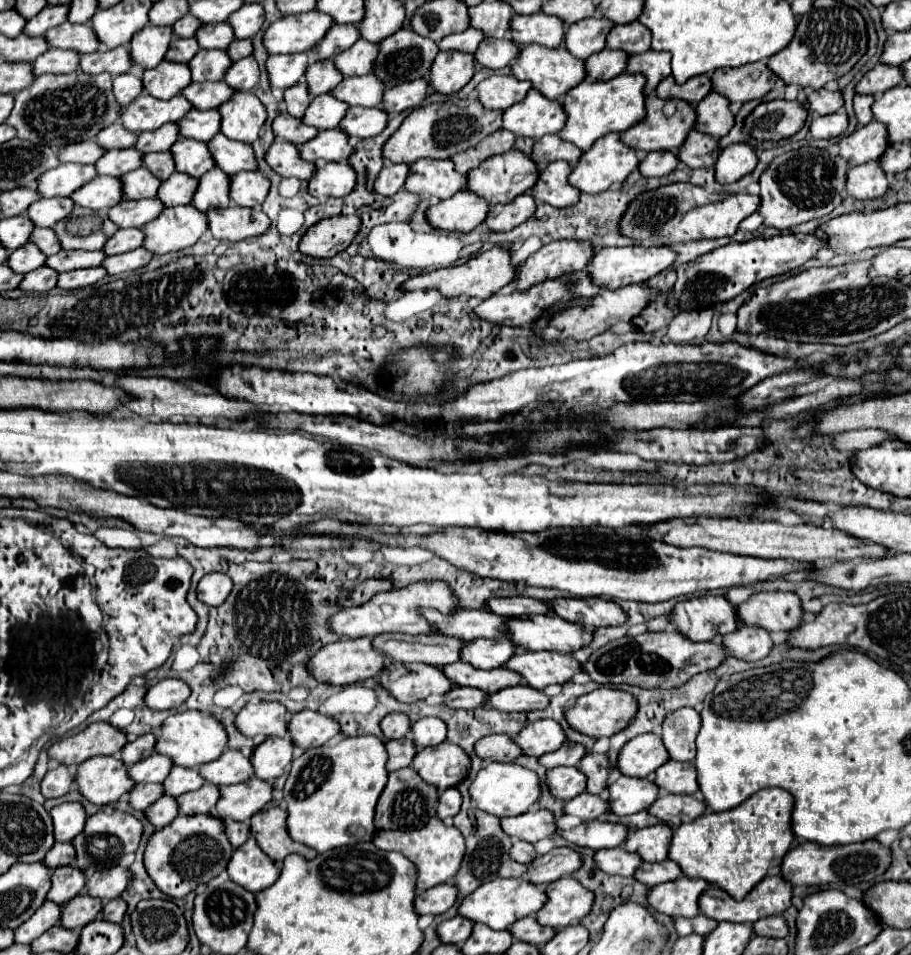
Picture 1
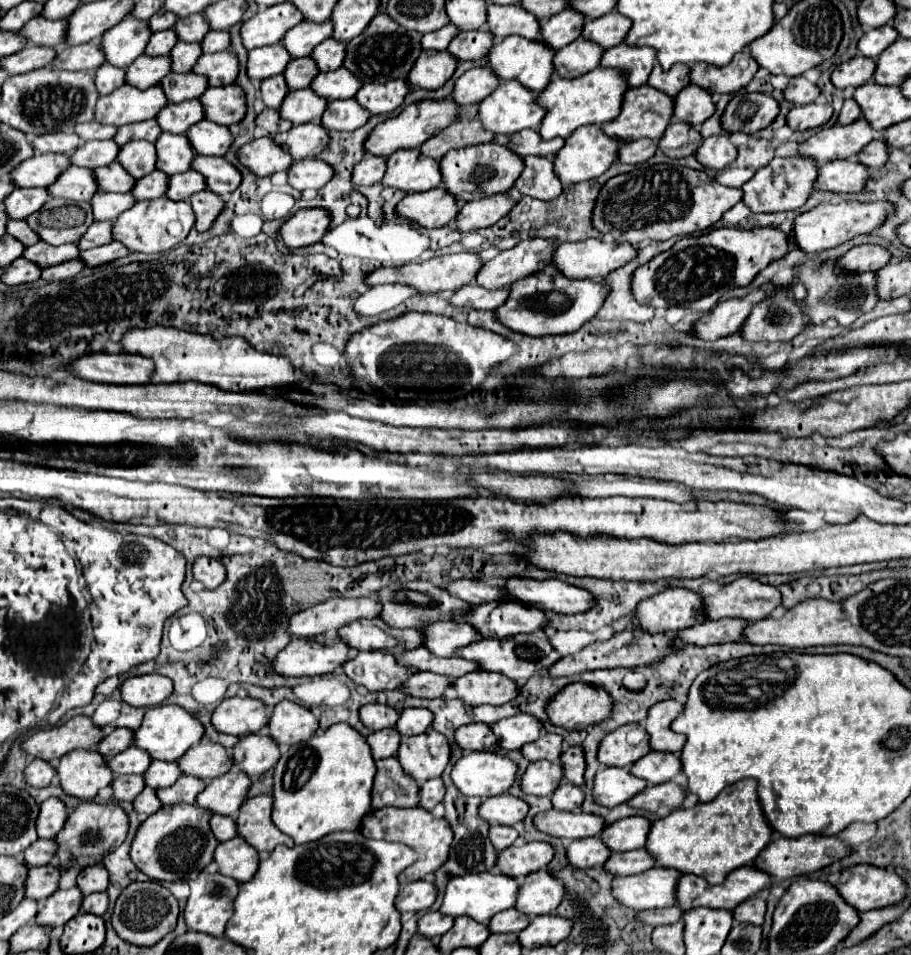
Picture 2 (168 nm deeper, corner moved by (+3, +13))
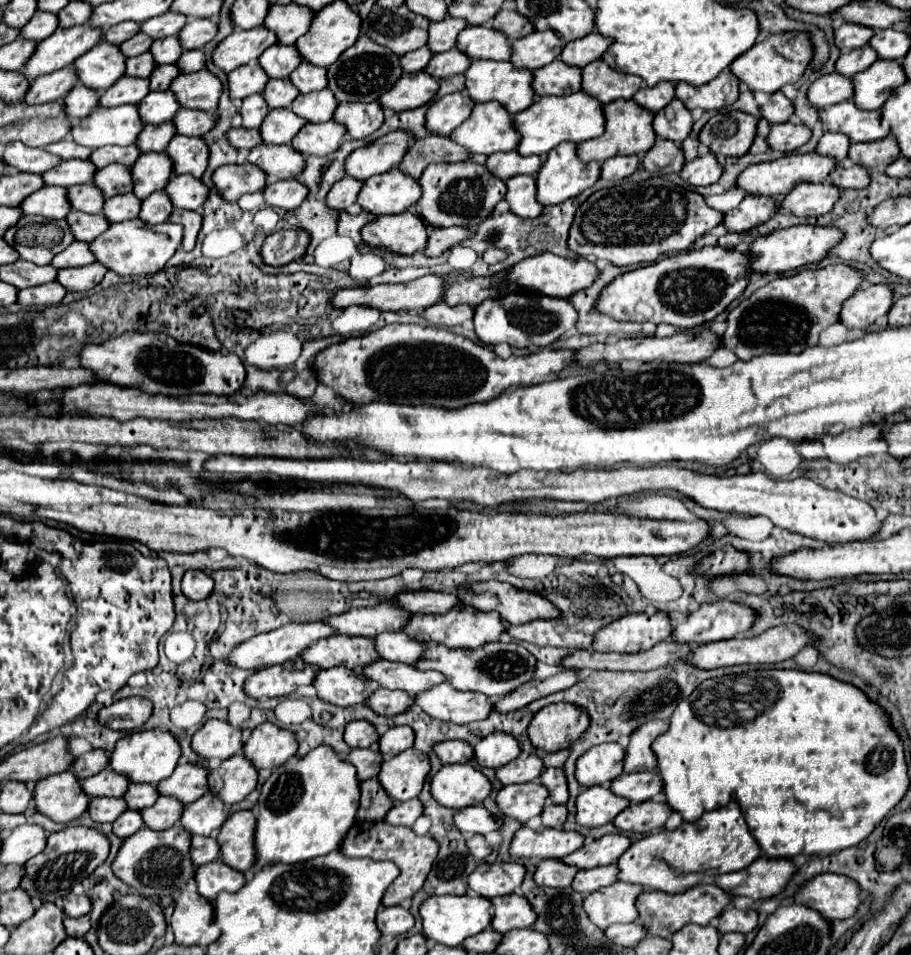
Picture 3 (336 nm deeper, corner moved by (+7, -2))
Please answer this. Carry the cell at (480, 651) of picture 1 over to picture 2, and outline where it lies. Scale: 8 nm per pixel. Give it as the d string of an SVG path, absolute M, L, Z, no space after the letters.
M436 622L422 628L422 632L426 636L424 646L436 656L452 656L456 648L464 648L464 644L472 644L472 640L482 640L482 636L476 636L476 630L464 622Z

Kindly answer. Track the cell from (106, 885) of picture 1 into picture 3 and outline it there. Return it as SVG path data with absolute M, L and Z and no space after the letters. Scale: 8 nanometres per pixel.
M68 895L64 899L64 915L66 917L82 917L88 915L92 909L92 903L86 895Z

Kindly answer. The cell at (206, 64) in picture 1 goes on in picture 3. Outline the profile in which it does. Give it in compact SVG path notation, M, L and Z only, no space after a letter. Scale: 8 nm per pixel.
M156 65L150 75L150 91L166 91L172 79L178 75L176 65Z

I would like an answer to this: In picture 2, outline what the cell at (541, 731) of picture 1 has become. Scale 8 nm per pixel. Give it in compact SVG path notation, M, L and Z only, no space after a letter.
M516 714L510 718L504 718L492 726L498 746L504 750L518 750L528 742L534 742L540 732L544 730L542 722L528 714Z

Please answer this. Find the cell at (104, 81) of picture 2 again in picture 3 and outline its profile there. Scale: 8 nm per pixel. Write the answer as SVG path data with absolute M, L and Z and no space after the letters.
M74 85L72 91L68 91L68 95L64 99L64 107L66 107L64 113L72 121L84 119L84 117L88 117L98 107L98 99L100 99L98 91L90 91L88 87Z

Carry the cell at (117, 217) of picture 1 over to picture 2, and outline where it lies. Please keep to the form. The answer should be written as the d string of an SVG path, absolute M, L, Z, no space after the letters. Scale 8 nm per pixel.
M96 192L92 198L92 210L96 220L116 220L120 212L126 212L136 204L132 200L132 194L108 194L108 192Z

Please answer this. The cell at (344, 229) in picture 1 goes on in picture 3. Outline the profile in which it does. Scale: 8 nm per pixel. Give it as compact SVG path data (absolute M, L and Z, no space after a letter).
M284 229L268 235L260 247L260 257L266 265L286 265L290 261L302 259L308 247L308 233L300 229Z

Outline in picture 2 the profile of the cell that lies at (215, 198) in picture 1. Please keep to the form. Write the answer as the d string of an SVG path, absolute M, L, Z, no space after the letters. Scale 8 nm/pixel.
M188 170L184 174L176 174L170 178L170 188L166 192L166 196L170 200L190 200L192 194L206 190L208 186L204 184L204 176L200 176L200 172L196 170Z

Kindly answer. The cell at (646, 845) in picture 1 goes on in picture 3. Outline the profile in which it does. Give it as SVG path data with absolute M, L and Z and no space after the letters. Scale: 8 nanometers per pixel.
M622 833L604 835L592 843L582 845L578 851L574 851L572 855L566 855L560 861L578 869L610 865L610 863L616 863L616 859L630 847L630 843L632 841Z

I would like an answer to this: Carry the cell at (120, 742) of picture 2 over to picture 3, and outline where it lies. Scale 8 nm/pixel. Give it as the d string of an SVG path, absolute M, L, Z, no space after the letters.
M94 749L94 751L88 751L80 757L74 759L74 763L70 765L70 771L74 771L74 775L78 775L78 779L86 779L86 777L92 777L96 773L100 773L102 769L108 767L108 757L104 751L100 749Z

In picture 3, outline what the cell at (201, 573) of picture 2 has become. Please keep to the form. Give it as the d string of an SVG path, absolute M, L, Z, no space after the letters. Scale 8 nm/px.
M186 571L182 577L182 593L188 599L206 599L214 589L214 581L210 575L206 575L204 571Z

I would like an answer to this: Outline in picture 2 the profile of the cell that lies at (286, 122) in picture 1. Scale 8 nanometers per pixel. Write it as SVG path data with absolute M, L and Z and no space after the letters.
M264 108L264 112L258 114L256 124L262 126L268 134L276 134L276 132L284 132L284 130L292 128L292 124L288 124L288 120L280 120L280 112L274 108Z

